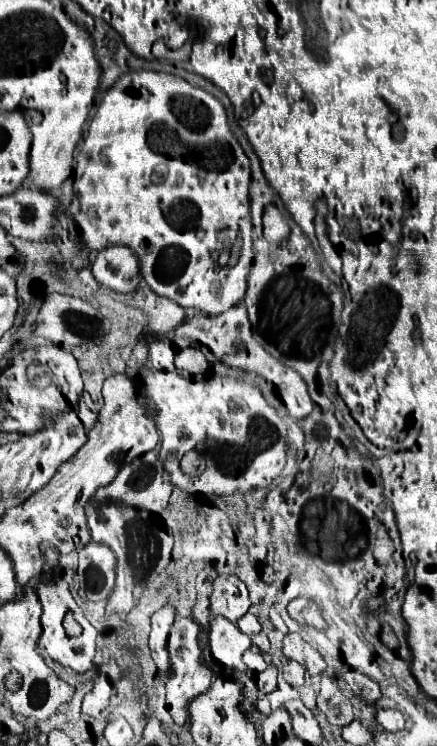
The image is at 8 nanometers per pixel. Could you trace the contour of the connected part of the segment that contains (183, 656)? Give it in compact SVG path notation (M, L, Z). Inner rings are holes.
M176 618L170 634L168 634L168 656L170 656L170 676L166 680L166 700L168 700L168 710L174 716L174 720L178 724L186 724L188 722L188 702L206 692L214 680L214 672L206 666L204 658L202 658L202 646L200 646L200 626L194 618Z

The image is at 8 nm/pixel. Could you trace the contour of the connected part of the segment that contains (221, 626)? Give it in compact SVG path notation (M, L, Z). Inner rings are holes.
M214 616L210 620L210 636L208 636L212 656L216 662L246 672L246 664L242 662L242 654L252 646L250 636L242 634L240 628L234 622L228 622L220 616Z

